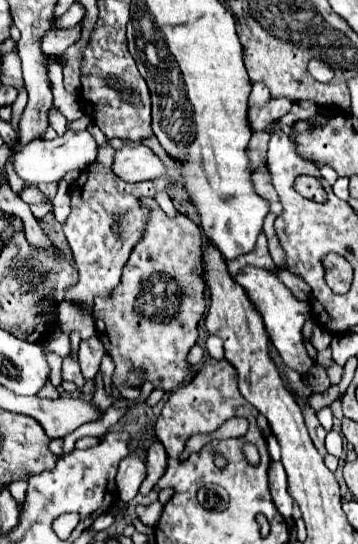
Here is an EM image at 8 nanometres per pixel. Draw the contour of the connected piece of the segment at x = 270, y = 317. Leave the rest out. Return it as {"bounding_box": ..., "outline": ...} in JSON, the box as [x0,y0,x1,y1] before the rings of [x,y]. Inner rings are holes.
{"bounding_box":[235,266,313,374],"outline":[[[247,266],[243,268],[235,280],[245,288],[245,292],[249,294],[251,302],[257,306],[257,310],[263,316],[265,322],[265,330],[273,342],[273,346],[277,348],[277,352],[281,354],[281,358],[285,360],[285,364],[301,374],[307,374],[309,368],[313,366],[311,358],[307,356],[307,350],[303,346],[303,324],[311,318],[311,304],[303,302],[303,300],[295,300],[293,292],[271,272],[263,270],[263,268],[253,268]]]}

